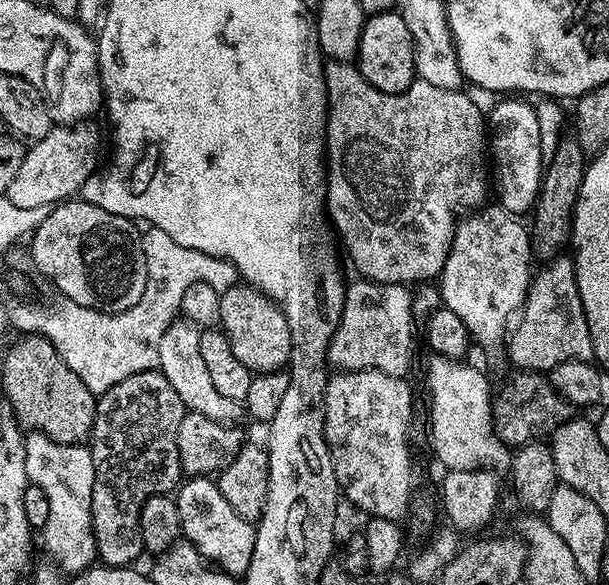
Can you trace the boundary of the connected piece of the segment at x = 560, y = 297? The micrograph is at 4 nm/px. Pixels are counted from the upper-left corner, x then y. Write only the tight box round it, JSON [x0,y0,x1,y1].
[506,254,593,374]

